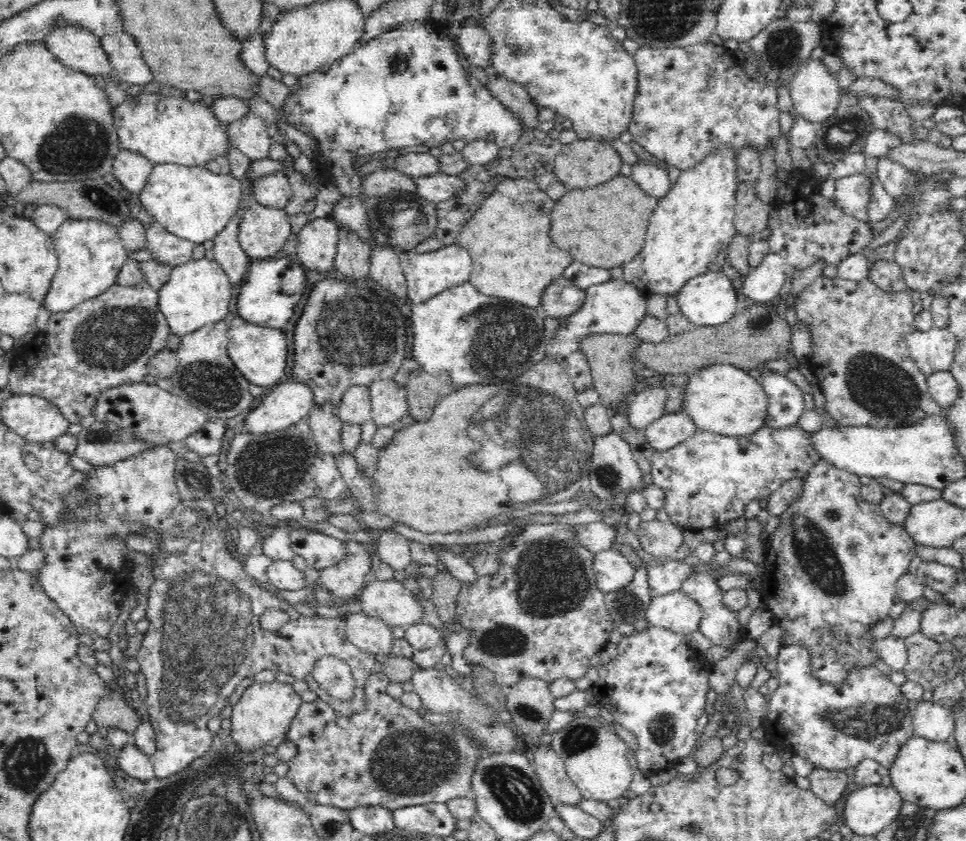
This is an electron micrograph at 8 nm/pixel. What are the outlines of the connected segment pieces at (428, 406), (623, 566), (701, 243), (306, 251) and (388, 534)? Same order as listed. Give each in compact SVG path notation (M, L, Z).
M421 368L416 370L406 384L408 414L417 422L430 420L436 404L458 389L451 382L445 373L432 375Z
M610 550L595 554L596 584L605 593L622 590L628 584L632 584L636 569L628 558L618 551Z
M728 149L708 156L704 162L690 170L682 170L670 192L658 200L647 228L645 243L638 256L623 266L625 282L634 285L643 297L659 294L664 298L676 298L687 283L698 276L719 271L726 264L730 244L737 234L735 217L736 156Z
M318 217L308 221L298 235L296 257L306 269L316 270L325 278L336 279L338 225L334 220Z
M386 530L379 535L375 543L377 561L386 563L396 572L401 568L411 567L411 541L394 530Z

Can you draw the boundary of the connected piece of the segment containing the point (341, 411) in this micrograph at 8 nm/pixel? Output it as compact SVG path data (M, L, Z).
M351 386L340 406L333 410L343 423L364 424L371 418L372 395L369 386Z

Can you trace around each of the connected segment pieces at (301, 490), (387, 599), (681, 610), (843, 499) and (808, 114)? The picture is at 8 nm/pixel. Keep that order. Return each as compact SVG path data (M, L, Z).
M309 416L286 430L262 434L250 431L239 433L231 444L227 453L227 465L235 466L240 484L256 496L301 504L311 497L319 497L325 502L349 497L347 483L338 469L335 457L323 454L317 447L310 430Z
M397 578L374 580L360 590L363 612L370 617L382 620L392 629L406 629L418 624L424 617L424 609L416 594L404 587Z
M682 590L653 597L646 611L646 620L650 626L687 636L701 630L703 611Z
M820 460L816 462L816 466L808 472L806 478L805 490L803 498L800 501L792 504L784 515L780 516L780 526L770 533L767 537L768 550L765 554L765 572L761 580L762 584L762 602L765 608L768 608L774 616L774 623L780 628L784 629L785 634L781 638L781 646L799 646L809 651L811 656L811 671L812 674L825 684L844 684L852 670L860 670L860 668L870 668L874 666L878 660L880 660L880 651L874 646L876 639L870 637L868 632L878 624L889 618L890 607L894 604L894 596L896 592L896 582L900 576L908 573L910 568L910 562L916 556L916 543L912 538L912 535L908 533L904 528L898 527L892 524L892 522L886 520L883 516L880 506L868 502L863 498L862 488L863 484L860 483L860 478L857 474L852 474L850 471L836 467L827 460Z
M811 60L801 67L790 86L797 114L819 131L824 122L836 114L842 101L836 75L830 74L820 60Z

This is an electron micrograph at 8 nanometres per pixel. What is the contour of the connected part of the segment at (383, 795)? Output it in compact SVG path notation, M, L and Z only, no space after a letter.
M381 671L380 673L374 673L370 676L370 680L366 682L366 695L368 695L368 710L362 712L362 714L352 714L352 716L336 716L334 709L326 704L323 700L320 700L319 697L312 702L303 702L296 714L294 720L289 726L289 731L286 734L292 743L294 743L298 752L288 762L289 770L287 772L287 777L300 789L300 792L304 793L308 799L310 799L310 804L313 805L330 805L335 806L341 809L348 810L349 812L358 808L358 806L368 806L376 807L380 806L386 808L390 811L396 809L404 808L405 806L416 806L421 804L428 803L446 803L451 798L456 798L459 796L473 796L474 789L472 789L472 776L476 772L477 767L480 765L480 762L483 760L484 756L487 755L480 742L476 738L470 735L470 731L462 725L453 724L453 722L444 721L443 723L432 724L428 722L426 718L417 710L413 710L408 706L402 704L402 700L397 698L394 691L389 689L390 680L389 678Z

